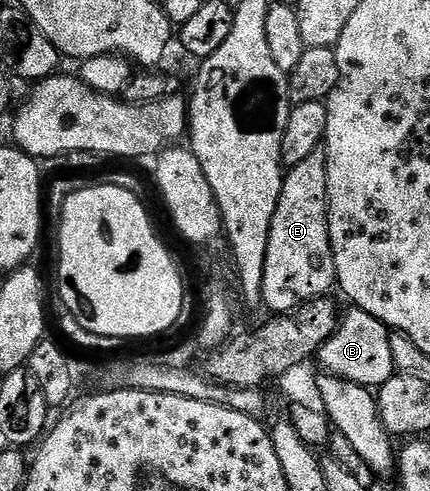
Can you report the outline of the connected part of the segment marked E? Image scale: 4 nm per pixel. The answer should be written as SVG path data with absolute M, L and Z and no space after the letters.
M319 149L313 151L310 156L304 161L300 161L300 165L289 168L285 172L282 180L282 192L280 193L280 205L276 205L276 217L272 217L272 233L268 233L268 257L264 257L264 289L262 290L262 302L268 308L271 307L271 312L274 313L289 313L303 307L308 301L313 299L323 298L327 294L326 291L336 283L334 274L334 254L332 253L332 245L330 244L330 222L328 221L328 205L326 198L328 197L328 169L326 168L326 153L325 150Z

